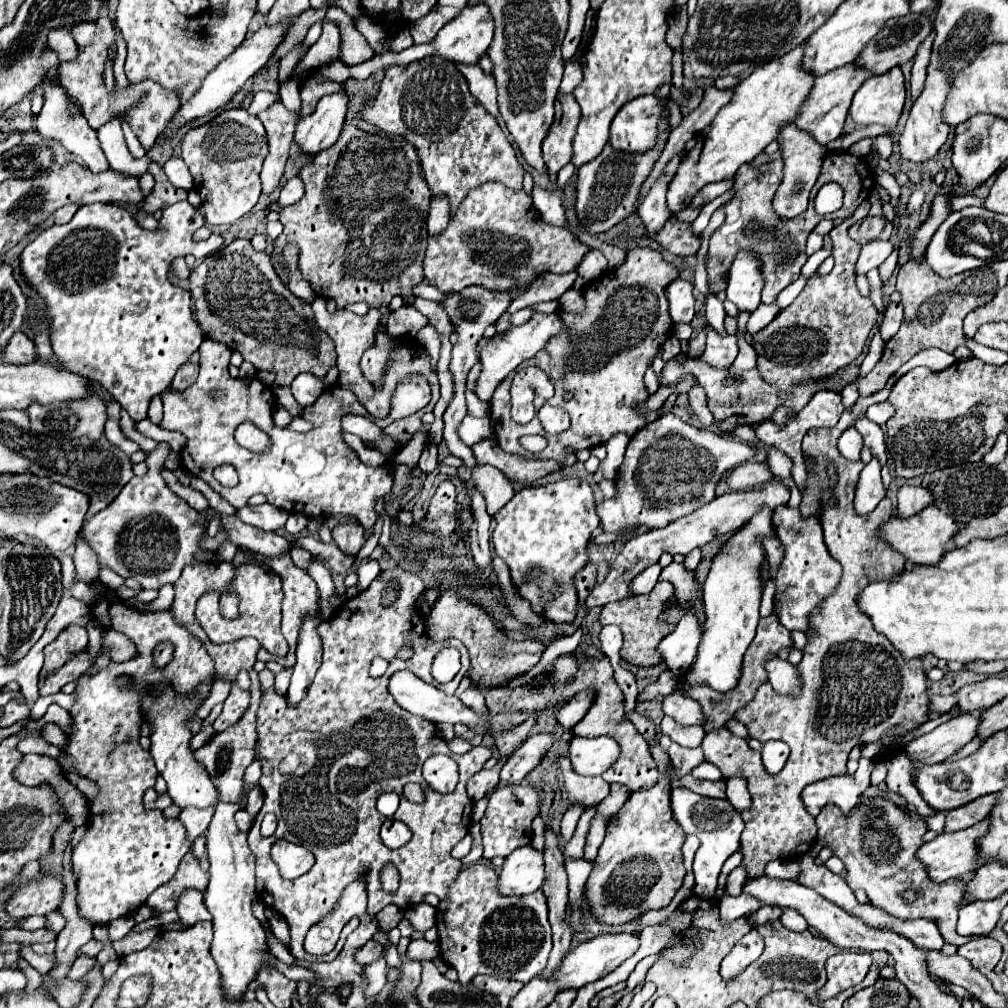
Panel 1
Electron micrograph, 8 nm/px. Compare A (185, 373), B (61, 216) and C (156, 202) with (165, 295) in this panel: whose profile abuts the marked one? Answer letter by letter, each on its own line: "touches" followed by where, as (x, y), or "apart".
A: touches (176, 371)
B: touches (69, 220)
C: touches (174, 203)

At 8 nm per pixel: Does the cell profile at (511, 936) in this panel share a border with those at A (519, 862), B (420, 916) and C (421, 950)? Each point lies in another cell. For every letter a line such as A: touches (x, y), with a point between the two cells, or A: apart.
A: touches (511, 895)
B: touches (436, 917)
C: touches (439, 948)

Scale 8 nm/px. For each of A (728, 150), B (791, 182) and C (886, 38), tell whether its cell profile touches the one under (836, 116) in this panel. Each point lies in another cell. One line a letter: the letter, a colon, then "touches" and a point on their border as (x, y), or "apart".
A: touches (805, 99)
B: touches (809, 133)
C: touches (863, 69)

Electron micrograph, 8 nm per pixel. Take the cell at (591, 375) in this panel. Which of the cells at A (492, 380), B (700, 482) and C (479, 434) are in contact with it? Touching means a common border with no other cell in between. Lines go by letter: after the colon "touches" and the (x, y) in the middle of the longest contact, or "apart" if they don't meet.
A: touches (553, 336)
B: touches (639, 429)
C: touches (492, 428)

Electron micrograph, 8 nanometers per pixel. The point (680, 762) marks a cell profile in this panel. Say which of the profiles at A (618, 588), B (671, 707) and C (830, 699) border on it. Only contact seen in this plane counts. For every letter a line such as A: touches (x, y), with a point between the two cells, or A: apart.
A: apart
B: apart
C: touches (703, 753)

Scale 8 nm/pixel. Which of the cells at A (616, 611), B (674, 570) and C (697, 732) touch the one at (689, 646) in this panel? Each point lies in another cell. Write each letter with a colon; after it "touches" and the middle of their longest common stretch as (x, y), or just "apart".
A: touches (661, 640)
B: touches (696, 614)
C: apart

